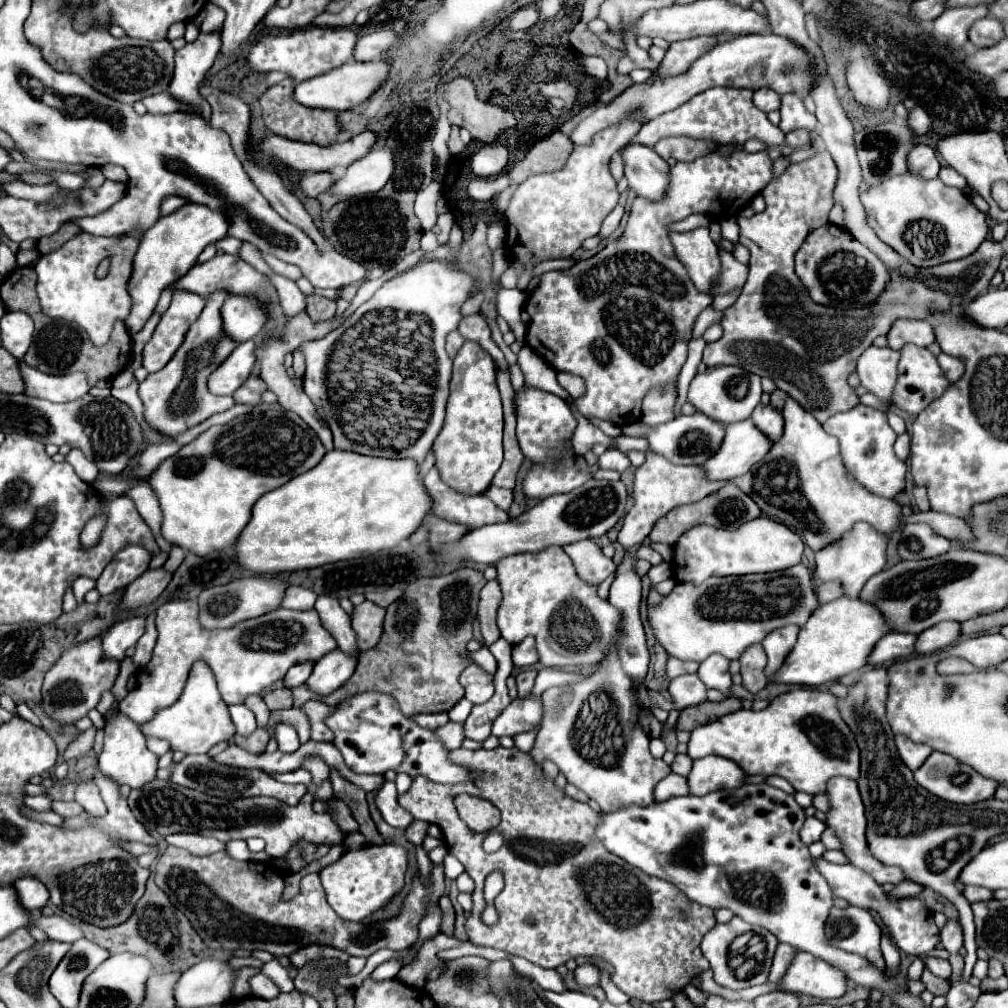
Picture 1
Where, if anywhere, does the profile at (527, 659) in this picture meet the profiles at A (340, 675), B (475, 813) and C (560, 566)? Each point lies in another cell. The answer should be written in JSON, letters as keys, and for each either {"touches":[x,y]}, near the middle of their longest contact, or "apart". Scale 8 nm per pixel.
{"A":"apart","B":"apart","C":{"touches":[535,646]}}

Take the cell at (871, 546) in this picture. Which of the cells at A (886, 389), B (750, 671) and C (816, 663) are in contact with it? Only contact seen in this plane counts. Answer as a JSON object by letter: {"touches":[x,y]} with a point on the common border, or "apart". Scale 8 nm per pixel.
{"A":"apart","B":"apart","C":{"touches":[851,596]}}

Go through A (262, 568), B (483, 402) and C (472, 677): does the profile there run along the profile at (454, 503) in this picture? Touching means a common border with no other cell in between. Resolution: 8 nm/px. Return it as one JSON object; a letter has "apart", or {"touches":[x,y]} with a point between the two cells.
{"A":{"touches":[430,495]},"B":{"touches":[452,486]},"C":"apart"}

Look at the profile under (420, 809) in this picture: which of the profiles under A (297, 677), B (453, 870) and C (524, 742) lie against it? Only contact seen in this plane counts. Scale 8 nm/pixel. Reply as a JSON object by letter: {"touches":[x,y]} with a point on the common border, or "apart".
{"A":"apart","B":{"touches":[458,860]},"C":{"touches":[521,750]}}

